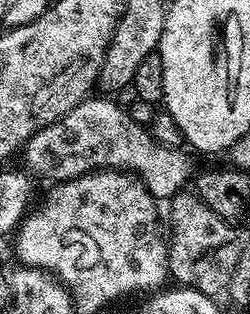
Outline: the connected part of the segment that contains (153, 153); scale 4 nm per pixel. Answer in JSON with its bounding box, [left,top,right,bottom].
[21,96,196,199]

